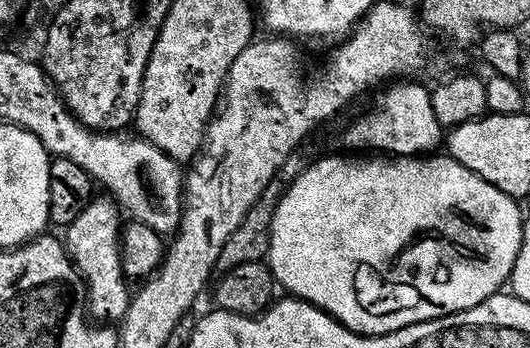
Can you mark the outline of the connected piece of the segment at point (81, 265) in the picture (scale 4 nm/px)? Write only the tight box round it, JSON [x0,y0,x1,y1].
[62,197,130,319]

